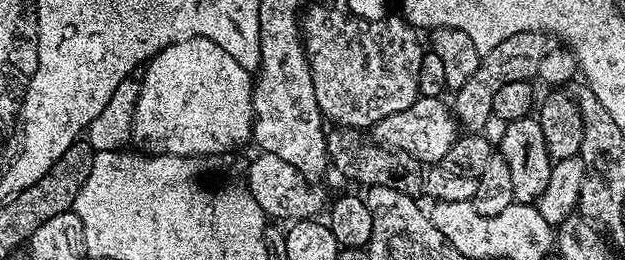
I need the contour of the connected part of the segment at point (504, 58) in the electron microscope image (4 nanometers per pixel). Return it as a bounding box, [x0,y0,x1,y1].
[451,32,554,132]

